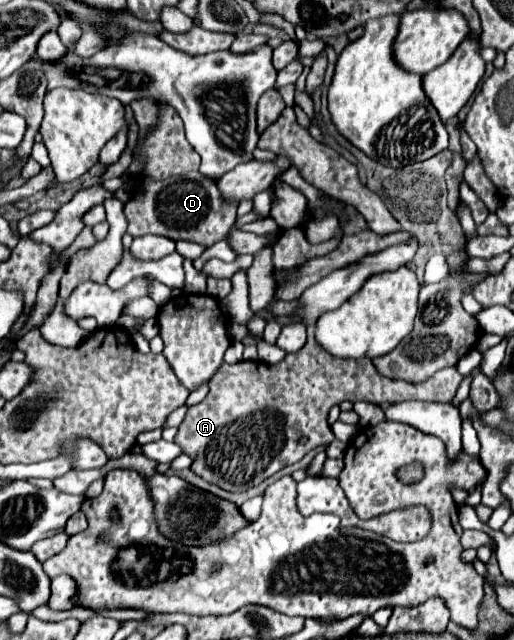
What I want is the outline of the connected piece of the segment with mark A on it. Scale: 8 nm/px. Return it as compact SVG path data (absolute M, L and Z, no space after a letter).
M310 327L306 345L304 345L300 351L296 351L296 353L288 353L282 363L276 363L275 365L268 365L268 363L262 363L262 361L238 361L236 365L222 363L222 367L218 369L218 373L216 373L214 379L210 381L210 391L208 391L208 395L204 397L204 401L200 401L198 405L188 407L186 417L184 417L182 425L178 427L178 433L176 433L176 439L174 439L174 441L176 441L176 443L184 449L184 453L192 459L190 469L192 469L196 475L200 475L202 479L206 479L206 481L210 481L210 483L214 483L214 485L218 485L218 487L222 487L222 489L226 489L226 491L244 491L244 489L248 489L248 487L260 485L266 477L274 475L274 473L280 471L284 465L292 465L292 463L300 461L310 449L316 449L316 447L320 447L320 445L322 445L322 447L330 445L330 443L336 439L336 437L332 437L332 429L330 429L330 425L328 425L328 421L326 421L326 419L328 419L328 411L330 411L332 405L342 403L342 401L346 401L346 399L350 399L350 401L372 399L372 403L400 403L400 401L408 401L408 399L418 399L418 401L452 401L454 395L456 395L456 389L458 389L460 381L462 381L462 375L458 373L456 367L452 367L452 369L440 369L440 373L434 373L428 381L422 381L422 383L416 383L416 385L410 385L410 383L406 383L406 381L394 381L394 379L382 377L382 375L376 371L376 367L372 365L372 361L366 359L366 357L362 357L362 359L338 359L338 357L328 355L328 353L316 343L314 331L312 331L312 327Z

